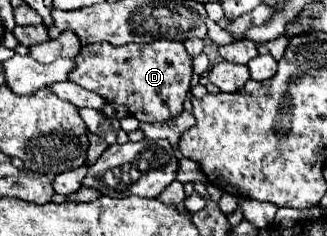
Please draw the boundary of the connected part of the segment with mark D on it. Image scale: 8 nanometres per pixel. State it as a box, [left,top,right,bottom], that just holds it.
[67,39,193,123]

